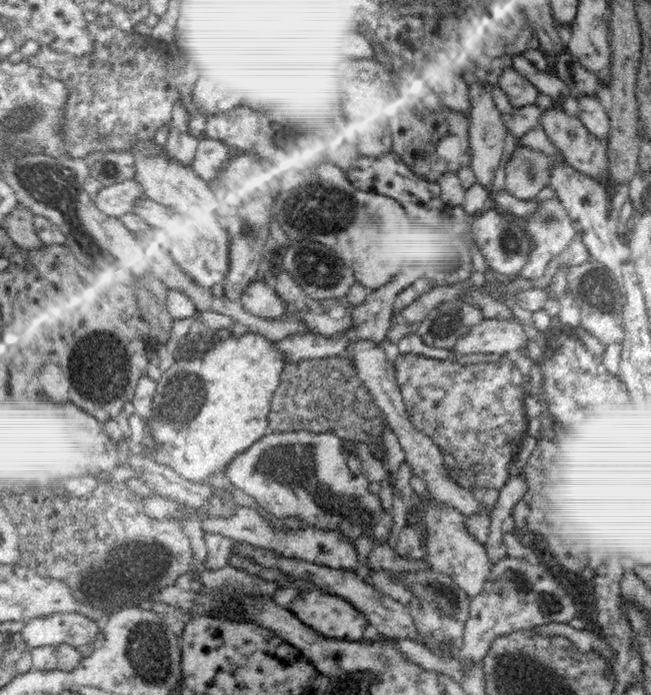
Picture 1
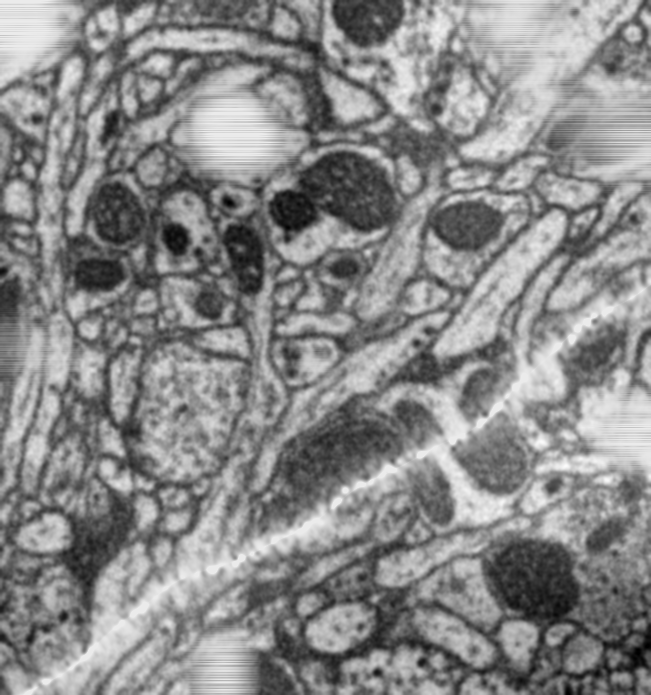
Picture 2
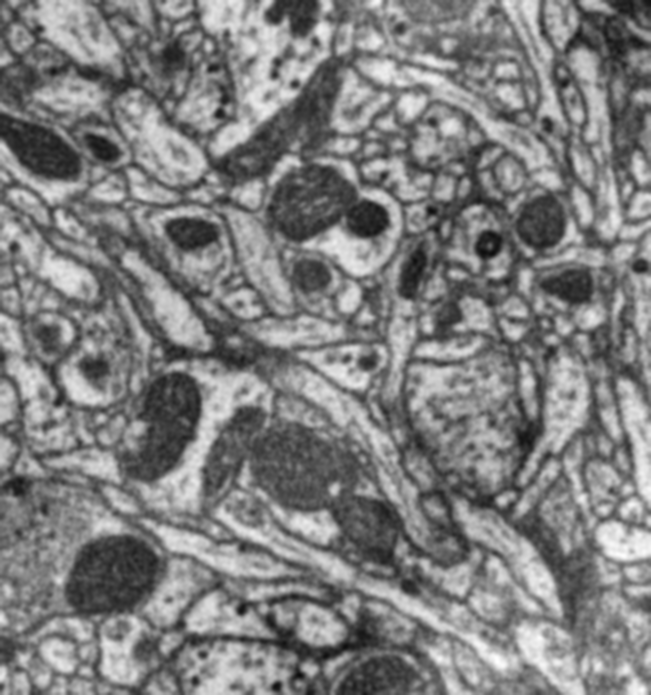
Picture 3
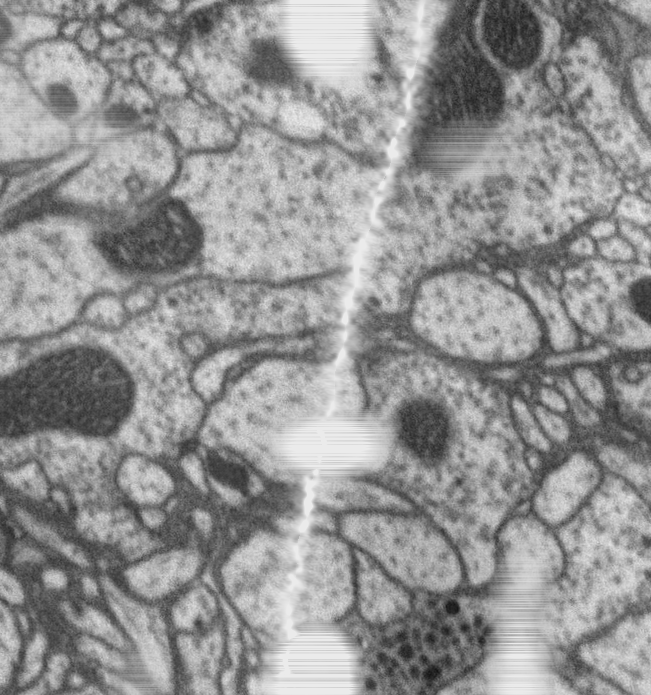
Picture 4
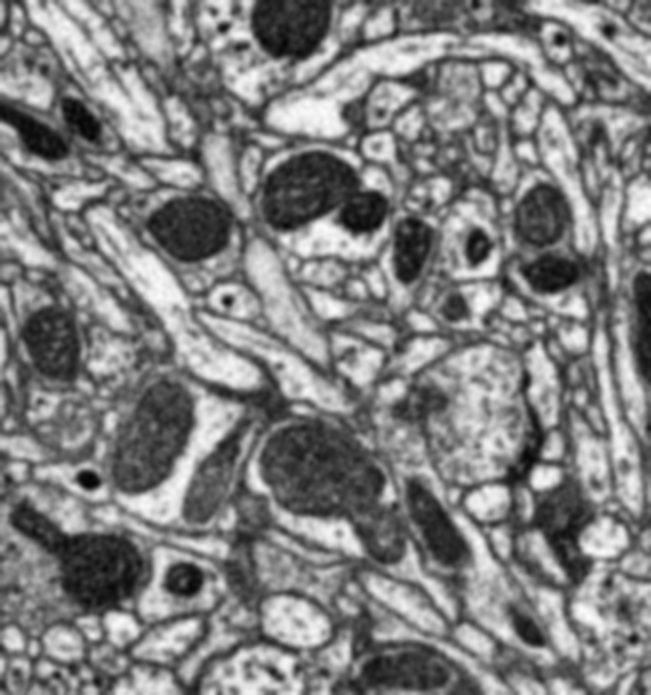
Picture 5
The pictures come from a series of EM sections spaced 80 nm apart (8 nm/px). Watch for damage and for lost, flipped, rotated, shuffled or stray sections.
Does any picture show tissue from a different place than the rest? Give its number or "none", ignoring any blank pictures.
4

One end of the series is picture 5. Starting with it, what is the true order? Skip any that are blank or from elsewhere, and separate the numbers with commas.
5, 2, 3, 1

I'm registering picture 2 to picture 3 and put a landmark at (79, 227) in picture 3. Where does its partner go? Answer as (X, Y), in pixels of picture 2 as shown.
(580, 221)

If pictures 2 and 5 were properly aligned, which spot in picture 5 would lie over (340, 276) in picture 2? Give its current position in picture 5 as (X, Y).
(319, 282)

